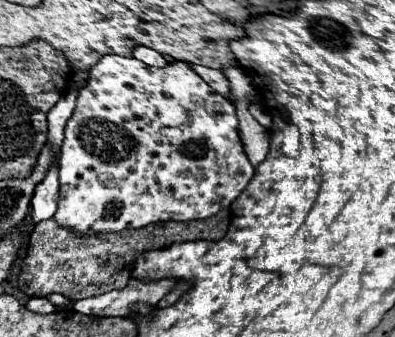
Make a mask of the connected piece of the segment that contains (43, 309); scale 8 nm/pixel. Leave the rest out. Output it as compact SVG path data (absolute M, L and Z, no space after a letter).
M31 298L27 302L27 310L37 312L37 314L51 314L55 310L55 306L47 298Z

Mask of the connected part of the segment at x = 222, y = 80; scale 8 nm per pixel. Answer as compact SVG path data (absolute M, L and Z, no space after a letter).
M191 64L191 70L195 74L199 74L221 96L229 94L229 80L227 80L227 76L221 70L213 70L213 68L205 68L205 66L195 66L195 64Z

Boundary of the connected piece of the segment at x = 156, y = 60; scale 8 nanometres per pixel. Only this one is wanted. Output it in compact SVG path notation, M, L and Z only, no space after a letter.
M135 46L133 56L135 56L137 60L149 64L149 66L167 66L167 60L165 60L159 52L155 52L155 50L147 48L147 46Z

